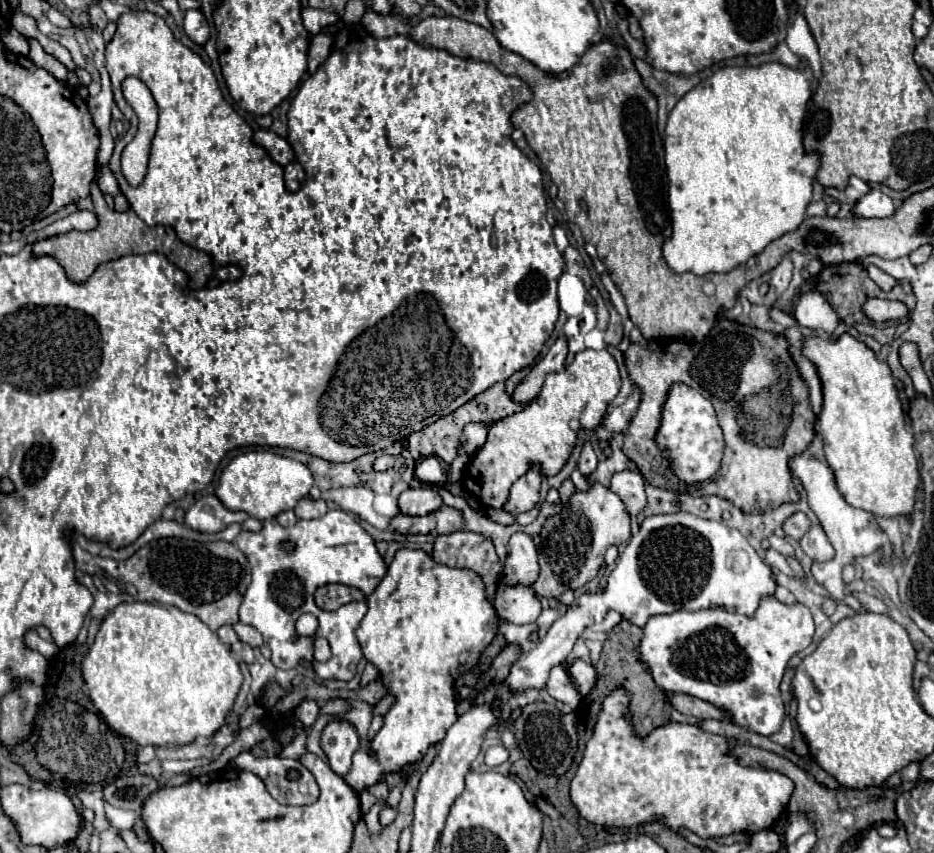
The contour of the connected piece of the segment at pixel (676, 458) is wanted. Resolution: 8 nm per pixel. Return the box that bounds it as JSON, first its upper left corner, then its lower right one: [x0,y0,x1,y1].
[655,384,725,484]

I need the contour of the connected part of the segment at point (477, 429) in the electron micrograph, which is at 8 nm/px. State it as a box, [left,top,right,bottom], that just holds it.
[459,424,487,454]

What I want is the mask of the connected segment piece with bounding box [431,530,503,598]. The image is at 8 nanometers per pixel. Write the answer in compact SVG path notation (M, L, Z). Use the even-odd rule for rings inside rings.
M469 530L437 536L431 556L435 562L451 568L475 570L487 586L487 596L489 598L495 596L495 588L503 566L499 562L493 542L487 540L485 536Z

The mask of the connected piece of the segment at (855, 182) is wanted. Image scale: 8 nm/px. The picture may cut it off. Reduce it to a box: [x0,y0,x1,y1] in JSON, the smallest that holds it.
[825,176,869,204]

